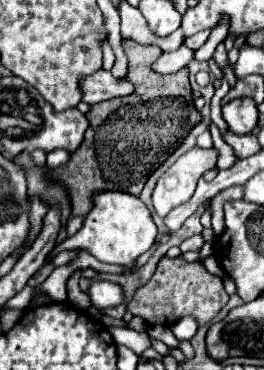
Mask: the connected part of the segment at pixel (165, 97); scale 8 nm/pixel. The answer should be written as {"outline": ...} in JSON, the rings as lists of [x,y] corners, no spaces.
{"outline":[[[122,40],[122,48],[128,56],[126,80],[134,84],[134,92],[92,104],[90,112],[86,114],[90,126],[80,148],[70,154],[68,164],[62,166],[60,172],[46,172],[50,182],[58,182],[66,188],[70,196],[72,218],[90,212],[90,196],[94,192],[122,190],[138,196],[148,176],[166,162],[166,158],[202,120],[202,114],[196,110],[196,106],[192,106],[188,68],[182,68],[174,74],[158,74],[150,68],[162,54],[158,46],[144,46],[134,40]]]}

